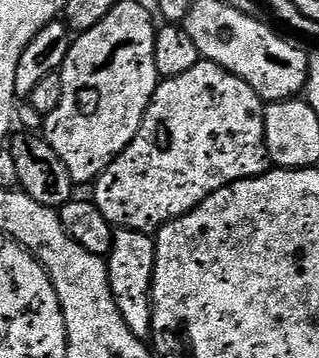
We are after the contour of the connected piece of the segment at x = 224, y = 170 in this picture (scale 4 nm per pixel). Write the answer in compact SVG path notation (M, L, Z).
M202 61L195 69L179 73L179 77L161 79L139 125L139 133L135 133L131 145L92 184L92 203L114 228L156 233L165 223L195 209L211 193L235 181L264 175L271 167L265 144L265 108L266 104L247 81L235 77L218 63Z

